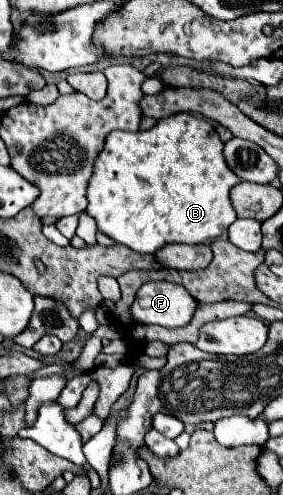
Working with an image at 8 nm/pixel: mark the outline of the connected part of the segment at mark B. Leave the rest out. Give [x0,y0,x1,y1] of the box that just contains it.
[85,112,241,254]

